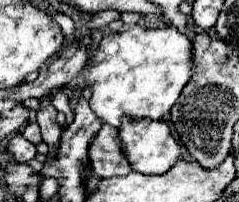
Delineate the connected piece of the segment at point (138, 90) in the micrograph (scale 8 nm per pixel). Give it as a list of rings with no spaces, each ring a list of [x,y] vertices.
[[[132,25],[128,31],[106,35],[98,43],[98,51],[92,51],[78,77],[62,85],[60,91],[72,99],[76,89],[90,89],[92,111],[104,125],[112,125],[116,129],[120,127],[124,115],[132,121],[158,121],[172,109],[182,93],[182,87],[188,83],[192,75],[192,61],[192,43],[186,35],[166,25],[158,29]]]

